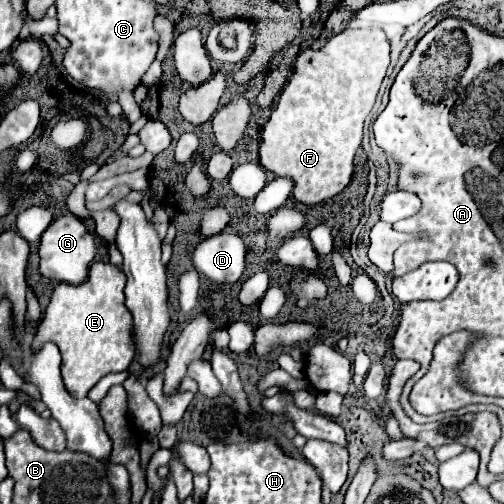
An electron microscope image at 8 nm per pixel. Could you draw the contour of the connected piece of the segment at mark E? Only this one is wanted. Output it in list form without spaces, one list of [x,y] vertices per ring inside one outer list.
[[[94,262],[90,266],[88,278],[74,286],[74,284],[66,284],[60,282],[50,298],[50,304],[46,308],[46,314],[42,318],[42,322],[38,324],[36,336],[32,340],[32,352],[38,352],[46,342],[54,342],[62,354],[62,380],[66,390],[74,396],[74,398],[84,398],[88,394],[88,390],[106,374],[110,372],[124,372],[130,362],[134,360],[134,344],[132,344],[132,314],[128,312],[126,304],[124,304],[124,272],[112,264],[104,264],[104,262]]]

